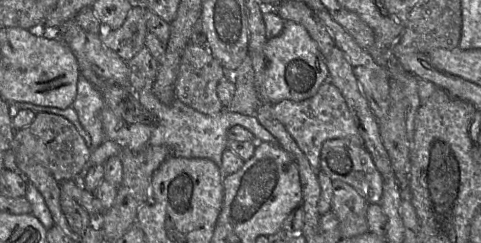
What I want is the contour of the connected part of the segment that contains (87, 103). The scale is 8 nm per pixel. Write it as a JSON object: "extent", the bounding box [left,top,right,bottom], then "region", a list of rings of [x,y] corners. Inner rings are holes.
{"extent":[72,74,106,151],"region":[[[80,74],[72,107],[76,111],[80,123],[91,137],[91,151],[96,150],[106,139],[101,122],[101,111],[104,106],[103,94]]]}

